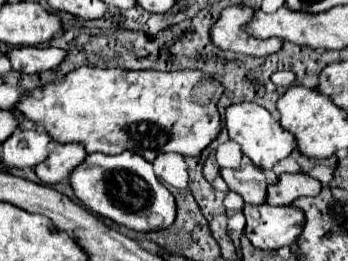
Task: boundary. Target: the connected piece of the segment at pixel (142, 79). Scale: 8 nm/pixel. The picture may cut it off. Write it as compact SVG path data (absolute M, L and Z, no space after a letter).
M81 66L69 72L63 84L47 84L43 98L25 96L17 110L35 124L43 124L55 142L79 142L87 154L121 154L127 148L153 162L161 152L201 154L219 136L217 102L221 94L221 82L199 70L129 72Z

